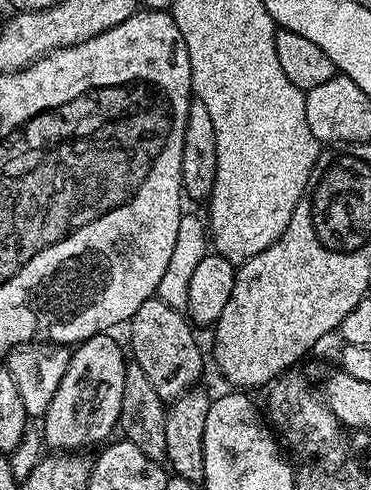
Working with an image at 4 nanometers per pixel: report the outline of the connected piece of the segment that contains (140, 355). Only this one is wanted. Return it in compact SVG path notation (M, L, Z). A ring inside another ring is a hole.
M155 296L144 300L144 304L136 308L136 316L130 318L128 329L132 360L144 368L144 376L148 376L152 389L162 399L179 398L185 390L197 383L194 381L202 374L202 350L194 339L195 327L183 311L170 307Z

